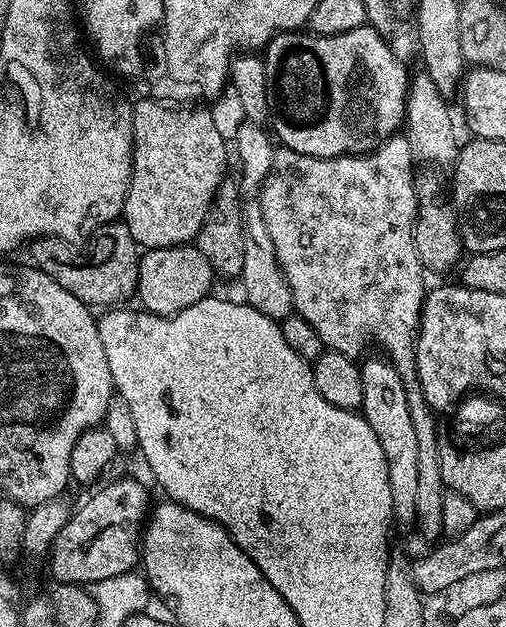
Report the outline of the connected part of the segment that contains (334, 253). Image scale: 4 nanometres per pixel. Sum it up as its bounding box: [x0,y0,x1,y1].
[257,135,445,555]

